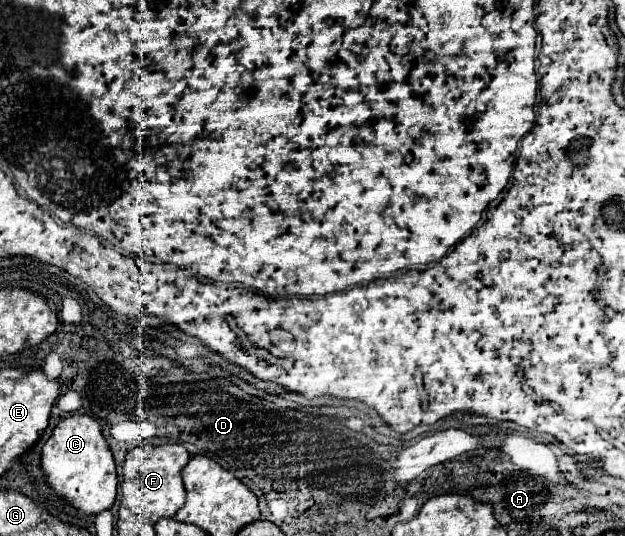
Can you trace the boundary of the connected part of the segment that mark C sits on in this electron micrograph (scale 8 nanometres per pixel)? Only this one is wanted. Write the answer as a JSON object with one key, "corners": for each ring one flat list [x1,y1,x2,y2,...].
{"corners":[[70,414,58,422,42,448,42,470,54,492,86,514,100,514,116,500,116,462,102,436,100,422,88,414]]}

